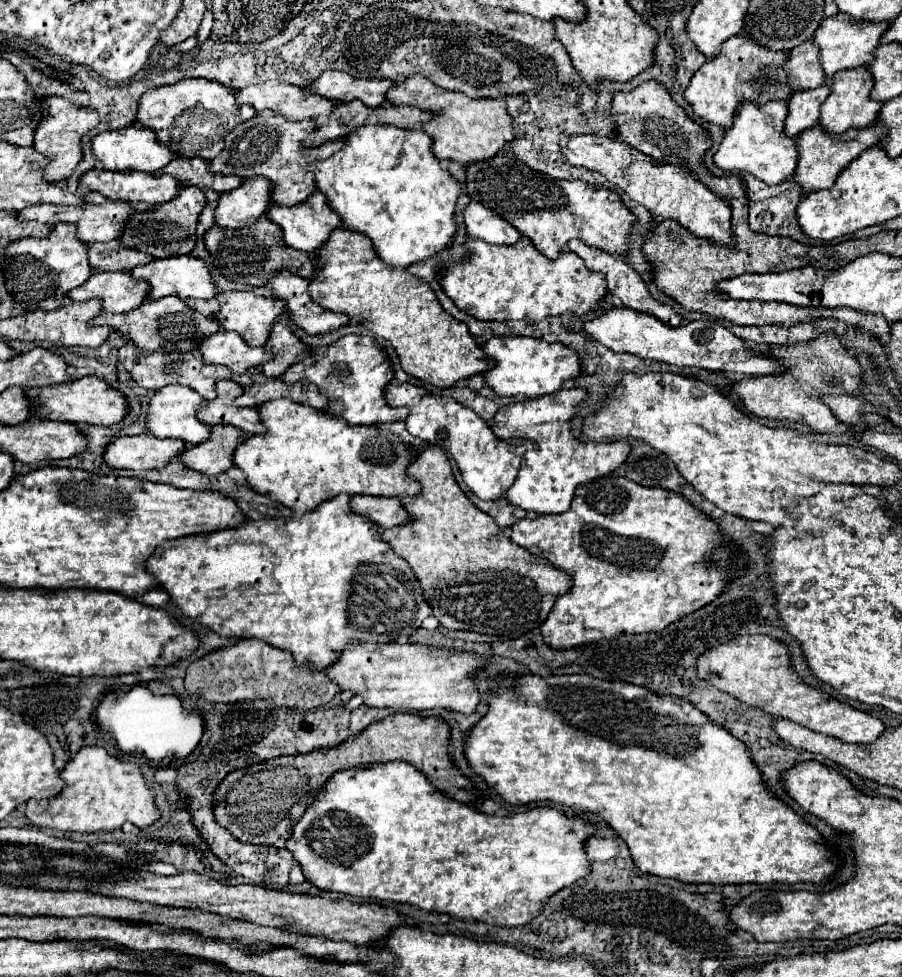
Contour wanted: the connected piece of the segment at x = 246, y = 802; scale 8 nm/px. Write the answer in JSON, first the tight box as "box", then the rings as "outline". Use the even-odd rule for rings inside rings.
{"box":[214,714,478,846],"outline":[[[390,714],[388,718],[368,726],[354,740],[340,744],[340,748],[322,748],[298,756],[280,756],[230,772],[214,792],[214,812],[220,826],[228,828],[238,840],[250,844],[274,846],[278,840],[288,840],[292,828],[302,818],[306,808],[316,800],[324,782],[334,772],[402,760],[426,774],[426,778],[444,794],[458,802],[476,802],[478,796],[472,792],[472,784],[460,770],[456,770],[452,756],[448,754],[450,726],[440,716],[422,718],[418,714]]]}

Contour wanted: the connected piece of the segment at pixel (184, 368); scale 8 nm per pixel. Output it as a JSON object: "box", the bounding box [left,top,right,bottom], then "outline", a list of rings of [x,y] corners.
{"box":[120,342,230,400],"outline":[[[128,342],[120,348],[120,362],[130,372],[130,376],[136,380],[136,384],[142,388],[158,390],[168,384],[182,384],[182,386],[188,386],[188,388],[196,390],[198,394],[206,396],[208,400],[216,398],[216,382],[222,378],[230,378],[228,368],[216,366],[216,364],[204,364],[198,348],[192,348],[190,352],[164,352],[162,348],[154,350],[154,352],[142,352],[132,342]]]}

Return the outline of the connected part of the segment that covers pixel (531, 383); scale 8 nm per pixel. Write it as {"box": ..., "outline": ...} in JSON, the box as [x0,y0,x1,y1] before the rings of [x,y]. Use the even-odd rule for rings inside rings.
{"box":[484,336,580,398],"outline":[[[502,336],[492,338],[484,346],[484,354],[492,356],[494,368],[484,374],[488,386],[500,396],[526,396],[536,398],[544,394],[552,394],[562,388],[566,380],[574,380],[580,376],[580,360],[578,354],[564,346],[562,342],[546,342],[542,338],[528,336]]]}

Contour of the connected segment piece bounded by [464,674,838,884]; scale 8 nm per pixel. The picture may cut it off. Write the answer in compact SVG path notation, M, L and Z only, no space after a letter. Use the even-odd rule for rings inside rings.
M588 674L548 676L548 678L526 676L526 684L516 684L508 688L500 686L498 696L490 696L490 710L468 732L464 752L468 764L476 770L476 774L480 774L488 782L488 786L496 790L508 804L530 804L548 800L562 806L574 806L580 812L598 814L628 844L632 860L642 872L692 884L772 884L772 882L826 884L836 874L838 864L834 862L834 852L824 844L820 832L814 826L806 824L804 818L798 816L786 802L770 794L770 788L764 784L762 774L748 752L748 746L736 736L732 736L728 728L714 724L706 718L708 716L704 712L694 708L694 704L690 704L684 698L658 696L648 688L630 686L626 682L598 680Z

